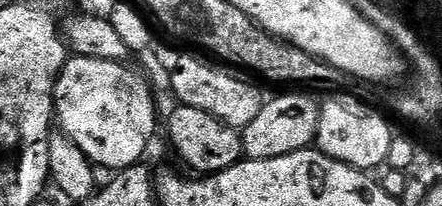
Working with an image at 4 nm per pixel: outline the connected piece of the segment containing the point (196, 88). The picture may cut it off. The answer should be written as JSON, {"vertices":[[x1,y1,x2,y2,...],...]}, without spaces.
{"vertices":[[199,57,177,58,175,65,170,66,171,93,173,97,176,97,179,105,197,107,197,111,205,111,205,115,213,115,229,127,241,131,249,127,249,123,253,123,253,119,260,114,265,100,264,94,259,94,257,86,250,85,249,82,226,73,226,71,231,72,226,68,215,65,210,65,209,62,202,61]]}

